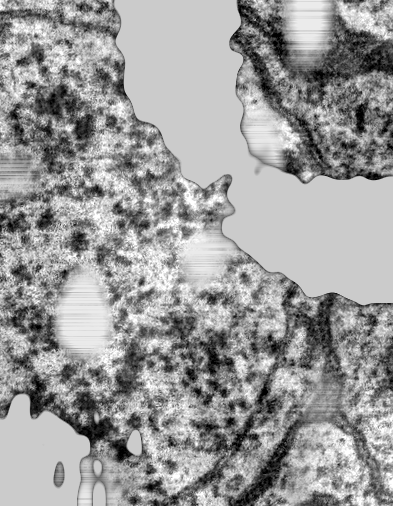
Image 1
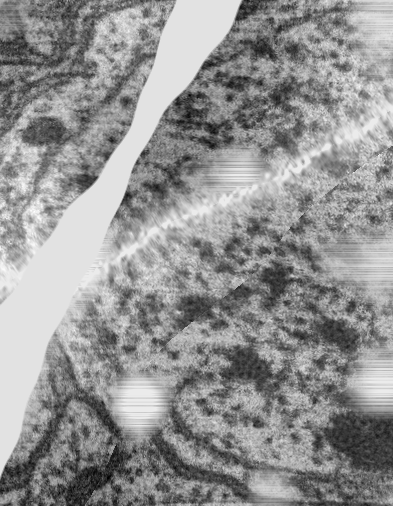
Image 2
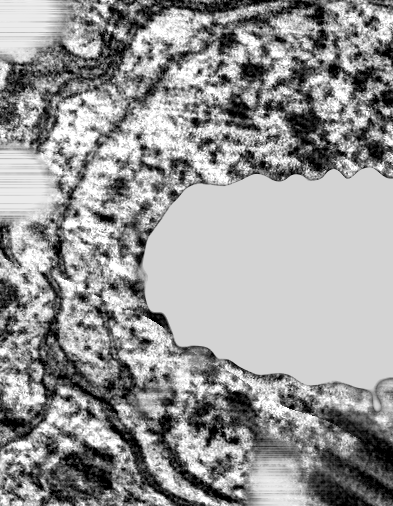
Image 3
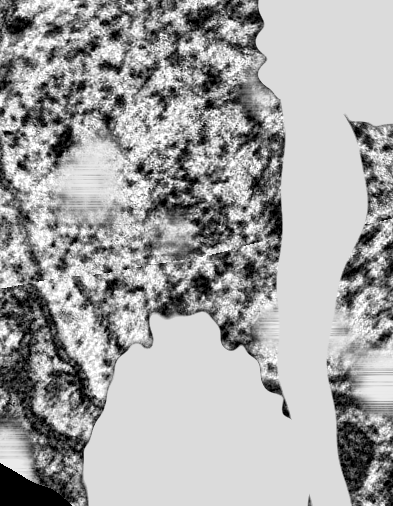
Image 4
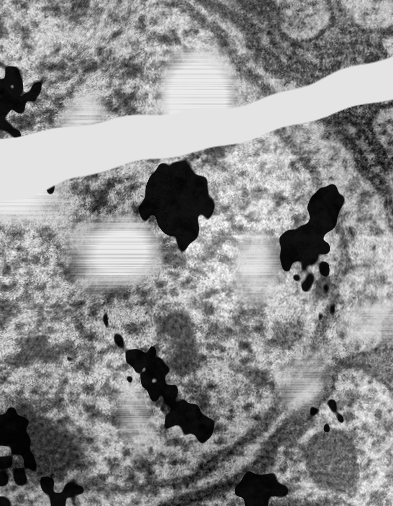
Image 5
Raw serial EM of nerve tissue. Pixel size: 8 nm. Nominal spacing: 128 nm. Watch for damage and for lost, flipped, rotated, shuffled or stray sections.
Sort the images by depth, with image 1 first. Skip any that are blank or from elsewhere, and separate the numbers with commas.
1, 2, 3, 4, 5

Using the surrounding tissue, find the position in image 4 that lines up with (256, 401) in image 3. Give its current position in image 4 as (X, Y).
(389, 277)

